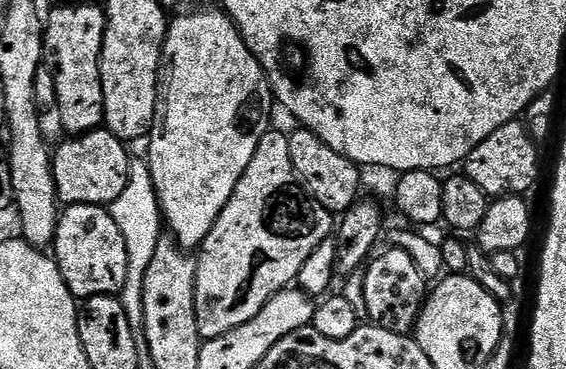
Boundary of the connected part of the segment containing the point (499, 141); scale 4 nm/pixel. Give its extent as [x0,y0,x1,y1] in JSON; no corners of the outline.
[465,119,540,198]

